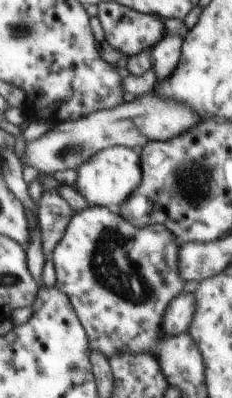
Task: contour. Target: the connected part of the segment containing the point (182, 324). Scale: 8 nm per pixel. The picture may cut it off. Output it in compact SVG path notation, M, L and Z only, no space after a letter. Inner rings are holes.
M183 292L170 303L166 311L162 328L166 334L180 335L189 332L195 311L197 311L197 297L193 292Z

